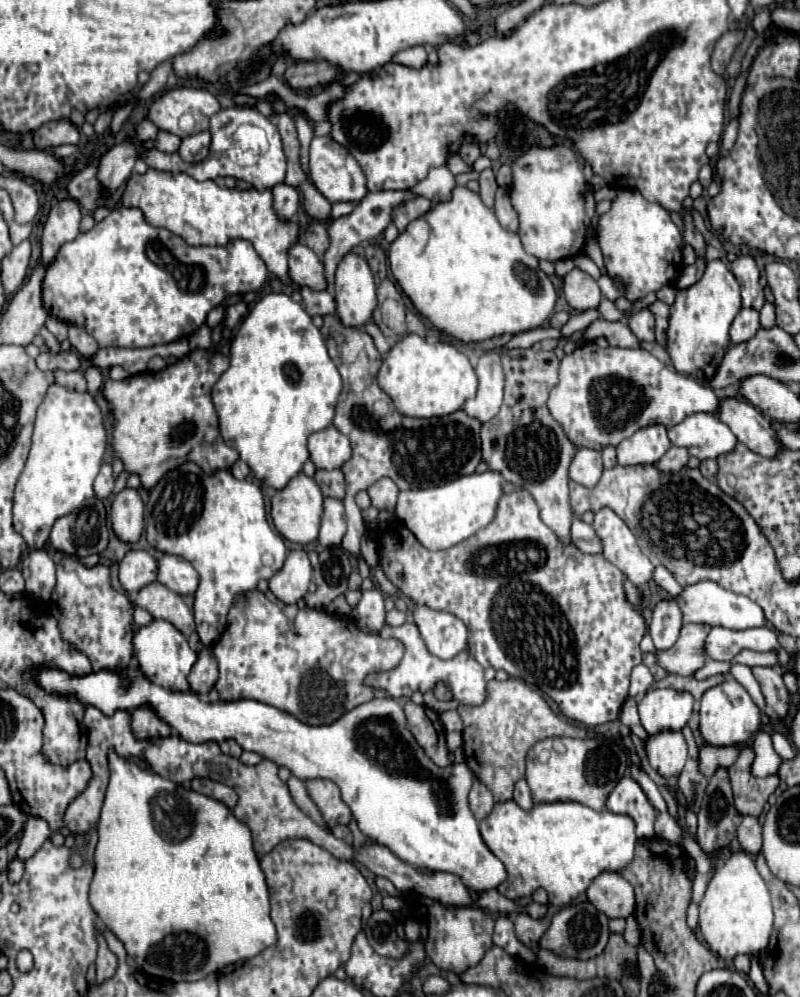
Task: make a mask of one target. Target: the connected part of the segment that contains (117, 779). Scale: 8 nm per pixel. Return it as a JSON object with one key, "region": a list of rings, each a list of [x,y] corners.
{"region":[[[114,749],[108,751],[108,765],[110,765],[110,783],[106,789],[106,797],[104,797],[104,805],[102,805],[102,813],[98,821],[100,839],[98,839],[96,853],[94,853],[96,871],[94,871],[94,879],[90,885],[90,905],[96,911],[96,915],[102,919],[102,923],[124,943],[126,953],[134,957],[138,967],[148,975],[162,977],[168,981],[198,981],[210,973],[220,971],[222,967],[230,963],[250,959],[258,955],[260,951],[264,951],[266,947],[274,945],[276,929],[274,929],[274,923],[270,921],[268,887],[266,887],[258,857],[252,849],[250,829],[242,821],[238,821],[224,803],[212,797],[204,797],[202,793],[196,793],[192,789],[182,789],[182,787],[172,793],[172,781],[166,781],[152,771],[140,769],[136,763],[118,755]]]}

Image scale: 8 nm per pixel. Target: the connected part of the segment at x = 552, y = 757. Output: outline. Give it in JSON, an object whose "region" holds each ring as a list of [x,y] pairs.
{"region":[[[548,737],[530,747],[526,755],[526,781],[530,785],[534,803],[576,801],[600,811],[604,809],[604,801],[610,791],[624,777],[626,765],[628,757],[624,749],[604,737]]]}

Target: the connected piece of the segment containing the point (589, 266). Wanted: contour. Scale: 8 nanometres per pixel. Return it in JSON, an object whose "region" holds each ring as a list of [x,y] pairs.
{"region":[[[577,256],[573,259],[573,261],[576,267],[578,267],[584,272],[586,271],[594,279],[598,279],[601,276],[601,271],[598,268],[598,266],[595,263],[593,263],[593,261],[590,260],[587,256]]]}

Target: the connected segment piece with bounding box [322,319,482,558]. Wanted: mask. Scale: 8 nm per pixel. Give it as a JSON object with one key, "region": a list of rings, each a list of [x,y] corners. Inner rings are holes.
{"region":[[[324,319],[322,335],[328,337],[326,343],[330,357],[334,359],[344,381],[344,389],[336,405],[334,427],[340,433],[344,433],[352,445],[352,457],[342,465],[346,481],[344,505],[348,515],[348,531],[342,539],[342,547],[356,558],[361,558],[360,543],[366,531],[366,523],[360,515],[360,509],[354,503],[354,495],[362,489],[368,489],[382,477],[390,477],[398,485],[398,489],[420,489],[438,487],[462,475],[470,475],[482,461],[482,423],[474,417],[468,417],[464,409],[436,419],[412,419],[400,415],[392,399],[376,383],[376,373],[382,365],[382,355],[376,351],[372,337],[360,327],[344,327],[340,325],[340,321],[332,319]],[[378,405],[384,405],[384,411],[378,411]]]}

